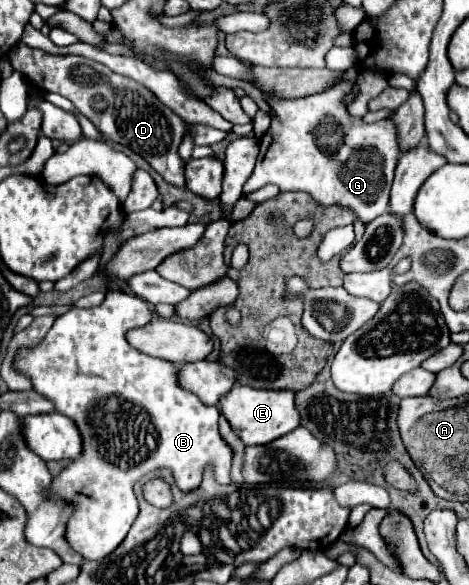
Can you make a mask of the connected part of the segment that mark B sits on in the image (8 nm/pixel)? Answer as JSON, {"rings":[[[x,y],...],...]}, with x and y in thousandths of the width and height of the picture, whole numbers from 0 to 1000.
{"rings":[[[230,497],[213,521],[190,528],[158,526],[149,535],[126,540],[81,593],[47,597],[34,610],[34,624],[64,641],[72,665],[115,685],[119,703],[158,716],[175,737],[179,774],[115,819],[111,839],[128,853],[162,863],[162,874],[145,891],[141,921],[179,956],[222,956],[264,925],[299,874],[281,836],[299,819],[299,805],[362,798],[371,805],[375,829],[388,839],[409,839],[431,826],[435,795],[456,791],[461,822],[473,829],[495,826],[495,771],[465,737],[465,696],[431,689],[409,668],[384,662],[384,624],[316,610],[269,583],[269,569],[277,562],[320,552],[324,542],[324,525],[299,508],[262,497]]]}

